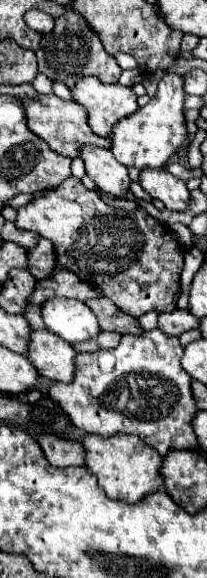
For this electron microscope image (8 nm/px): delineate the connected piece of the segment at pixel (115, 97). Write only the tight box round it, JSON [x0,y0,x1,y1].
[71,76,139,138]

